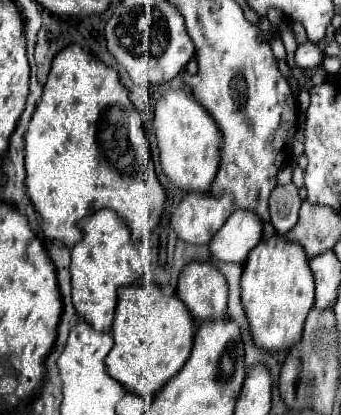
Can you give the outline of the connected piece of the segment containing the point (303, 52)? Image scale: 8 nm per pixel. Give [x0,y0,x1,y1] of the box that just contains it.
[294,41,323,69]

